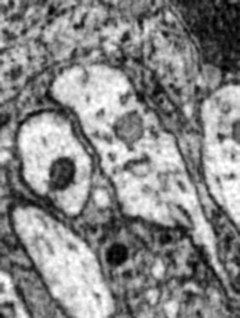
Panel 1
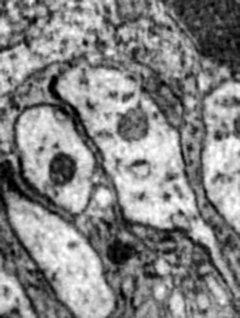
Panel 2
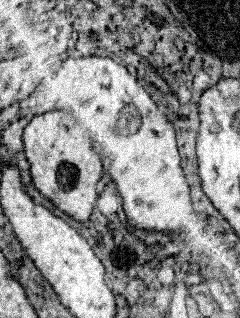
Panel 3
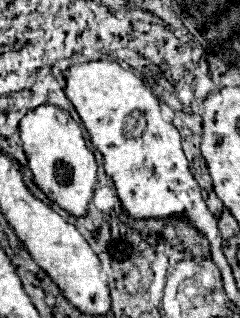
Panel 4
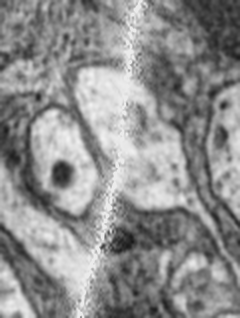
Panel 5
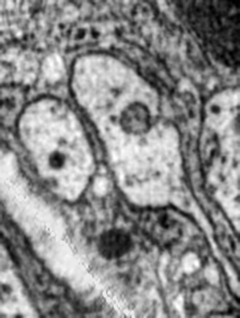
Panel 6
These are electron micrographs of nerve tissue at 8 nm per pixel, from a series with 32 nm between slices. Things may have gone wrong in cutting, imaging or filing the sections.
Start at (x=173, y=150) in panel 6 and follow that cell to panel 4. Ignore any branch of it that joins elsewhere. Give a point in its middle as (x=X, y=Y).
(x=153, y=179)

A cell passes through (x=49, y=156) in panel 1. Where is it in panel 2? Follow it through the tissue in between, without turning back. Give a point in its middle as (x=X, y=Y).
(x=55, y=162)

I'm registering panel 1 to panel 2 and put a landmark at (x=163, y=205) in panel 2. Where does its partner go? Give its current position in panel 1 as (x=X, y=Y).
(x=166, y=196)

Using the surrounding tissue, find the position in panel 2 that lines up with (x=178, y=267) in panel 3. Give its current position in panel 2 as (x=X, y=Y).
(x=176, y=260)

